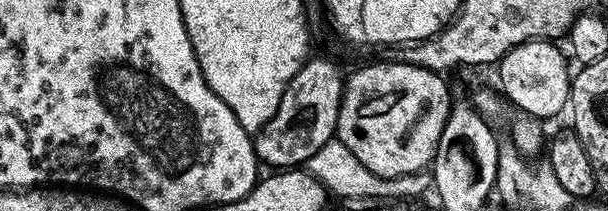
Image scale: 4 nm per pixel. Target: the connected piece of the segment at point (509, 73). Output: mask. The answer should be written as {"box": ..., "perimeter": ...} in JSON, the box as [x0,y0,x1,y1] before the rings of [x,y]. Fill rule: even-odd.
{"box":[499,40,572,119],"perimeter":[[[550,40],[526,41],[515,45],[499,60],[499,85],[502,96],[507,97],[519,108],[520,114],[536,119],[555,117],[568,108],[571,100],[572,70],[567,70],[568,58],[564,50]],[[563,53],[564,57],[563,58]],[[503,88],[503,89],[502,89]],[[507,96],[507,97],[506,97]]]}

